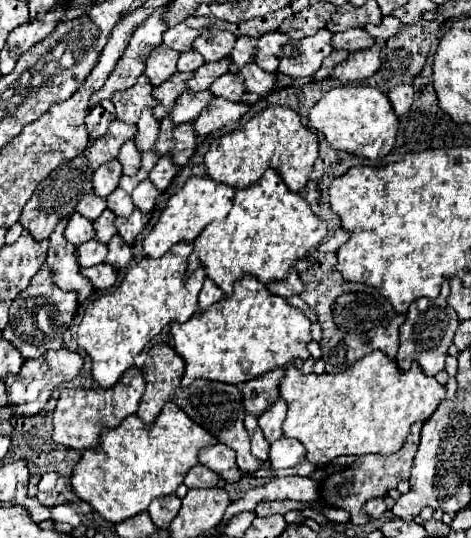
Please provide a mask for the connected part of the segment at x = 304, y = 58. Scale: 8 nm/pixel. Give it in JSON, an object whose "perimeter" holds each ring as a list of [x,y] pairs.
{"perimeter":[[[325,28],[319,30],[315,36],[295,40],[283,48],[283,58],[279,64],[279,72],[299,78],[299,76],[313,76],[323,58],[327,58],[333,52],[331,46],[331,32]]]}

